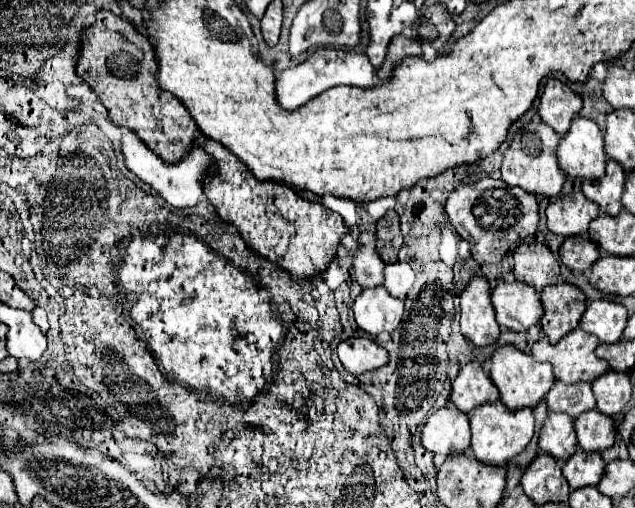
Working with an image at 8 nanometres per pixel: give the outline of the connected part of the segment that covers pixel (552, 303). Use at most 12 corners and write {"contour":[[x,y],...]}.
{"contour":[[569,283],[545,287],[541,327],[553,345],[587,307]]}

